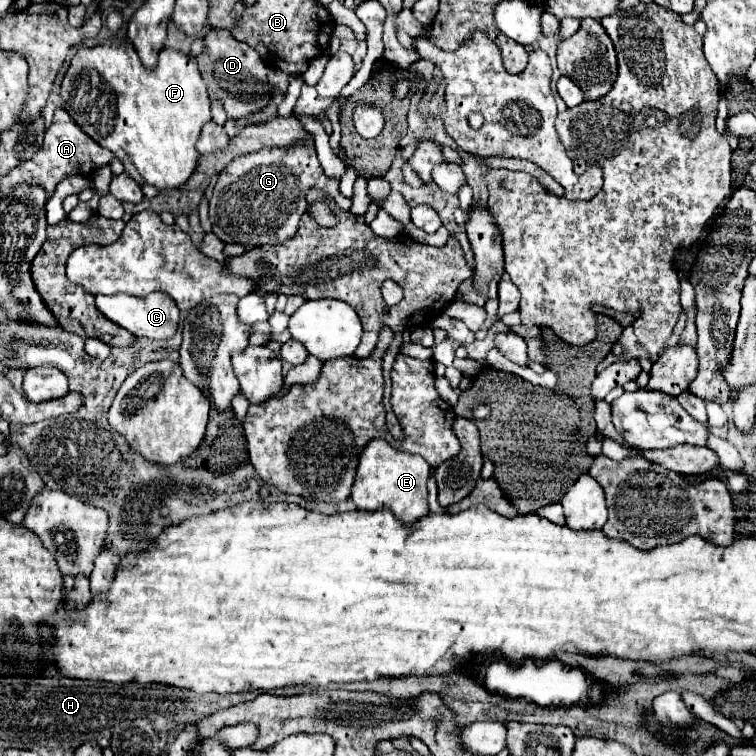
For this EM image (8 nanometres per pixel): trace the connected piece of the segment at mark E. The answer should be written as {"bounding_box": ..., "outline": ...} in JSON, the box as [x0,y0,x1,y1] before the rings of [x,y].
{"bounding_box":[351,438,431,524],"outline":[[[383,438],[371,440],[361,450],[357,472],[355,472],[355,482],[351,488],[351,500],[357,504],[359,510],[373,512],[379,508],[389,508],[401,522],[413,524],[415,520],[429,514],[429,506],[427,506],[429,470],[431,466],[425,462],[423,456],[395,450]]]}

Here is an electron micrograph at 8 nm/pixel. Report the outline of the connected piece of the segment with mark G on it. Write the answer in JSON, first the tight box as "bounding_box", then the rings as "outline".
{"bounding_box":[209,138,351,248],"outline":[[[313,138],[297,148],[265,148],[233,160],[217,178],[209,200],[209,220],[213,234],[225,244],[245,244],[247,248],[285,242],[295,236],[301,214],[307,208],[305,194],[309,188],[323,188],[341,208],[349,210],[351,200],[339,192],[339,180],[329,178],[315,154]]]}

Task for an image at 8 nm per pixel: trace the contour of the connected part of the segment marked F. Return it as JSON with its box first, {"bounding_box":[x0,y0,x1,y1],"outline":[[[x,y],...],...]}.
{"bounding_box":[61,38,211,190],"outline":[[[111,38],[109,46],[99,44],[95,48],[81,48],[73,56],[61,84],[61,106],[89,138],[111,150],[123,162],[129,176],[133,176],[139,184],[153,184],[159,190],[175,190],[189,180],[199,158],[195,142],[199,140],[203,124],[211,120],[209,94],[191,56],[175,48],[161,48],[157,66],[145,68],[131,42],[119,38]]]}

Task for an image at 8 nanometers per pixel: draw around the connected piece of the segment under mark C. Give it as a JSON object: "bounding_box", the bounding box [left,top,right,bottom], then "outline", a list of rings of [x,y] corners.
{"bounding_box":[95,292,179,340],"outline":[[[151,292],[145,296],[133,296],[133,294],[95,294],[95,306],[97,310],[109,318],[111,322],[119,324],[121,328],[129,330],[133,336],[145,336],[149,340],[169,340],[179,324],[179,308],[177,304],[161,292]]]}

